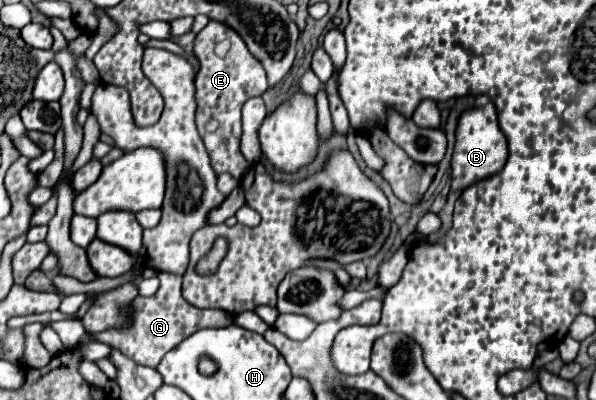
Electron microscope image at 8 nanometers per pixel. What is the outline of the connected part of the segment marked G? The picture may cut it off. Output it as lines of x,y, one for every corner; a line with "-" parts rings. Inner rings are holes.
159,272
159,290
149,296
137,296
129,304
129,312
123,316
125,324
123,328
111,328
101,334
93,334
95,340
101,340
105,344
115,344
125,356
129,356
133,362
139,362
144,366
156,368
161,362
161,358
173,350
179,342
183,342
187,336
201,328
221,328
233,322
233,316
229,316
223,310
199,310
191,306
183,296
181,296
181,276
169,274
169,272

